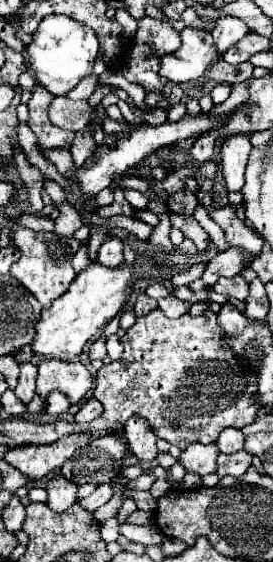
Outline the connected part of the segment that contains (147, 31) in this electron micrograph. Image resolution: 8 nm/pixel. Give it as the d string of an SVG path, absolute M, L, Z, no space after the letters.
M152 17L138 21L138 33L130 51L130 59L124 63L122 73L128 81L140 83L146 91L162 91L166 81L158 75L160 57L180 47L180 33L168 23Z

